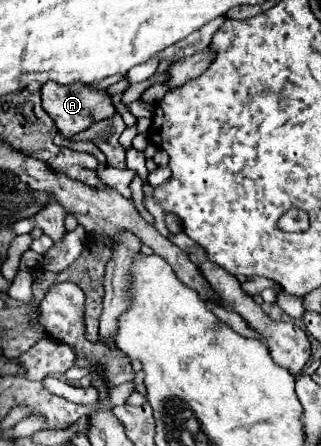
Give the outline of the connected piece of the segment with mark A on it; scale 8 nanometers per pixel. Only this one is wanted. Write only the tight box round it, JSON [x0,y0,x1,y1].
[40,81,116,139]

